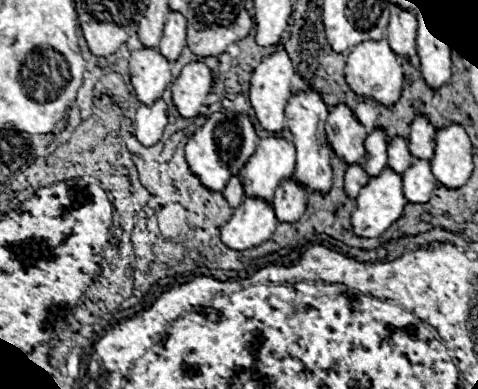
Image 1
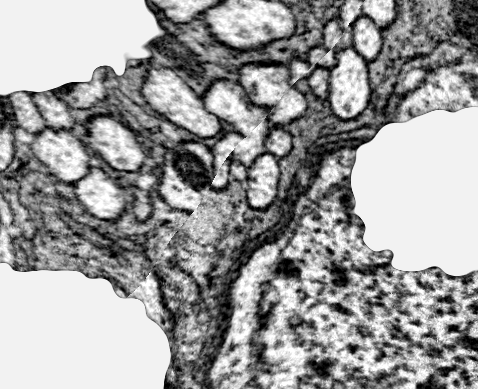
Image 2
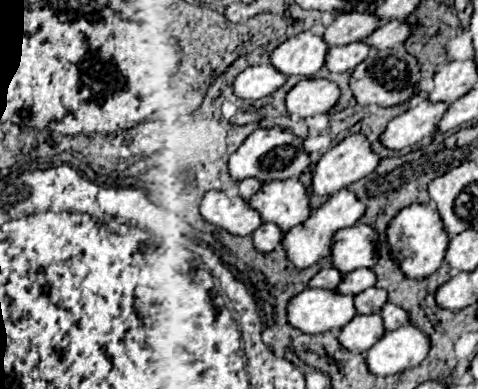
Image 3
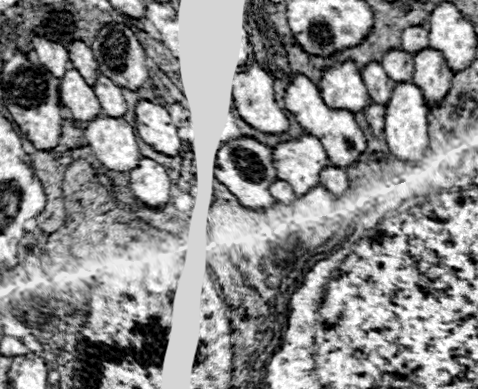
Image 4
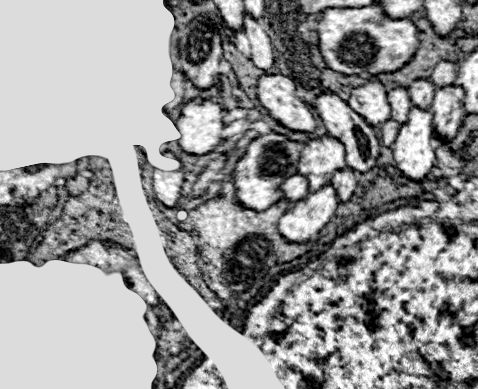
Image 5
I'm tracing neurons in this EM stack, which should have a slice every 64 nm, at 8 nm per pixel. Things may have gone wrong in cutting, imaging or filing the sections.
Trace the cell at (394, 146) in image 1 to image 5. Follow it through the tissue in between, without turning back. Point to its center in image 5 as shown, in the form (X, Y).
(422, 94)

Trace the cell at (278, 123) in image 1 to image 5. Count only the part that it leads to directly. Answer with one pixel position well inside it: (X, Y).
(276, 89)

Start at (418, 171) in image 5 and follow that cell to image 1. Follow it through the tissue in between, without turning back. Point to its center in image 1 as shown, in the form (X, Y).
(380, 203)

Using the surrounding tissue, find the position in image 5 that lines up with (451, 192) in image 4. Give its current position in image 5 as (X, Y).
(436, 219)

